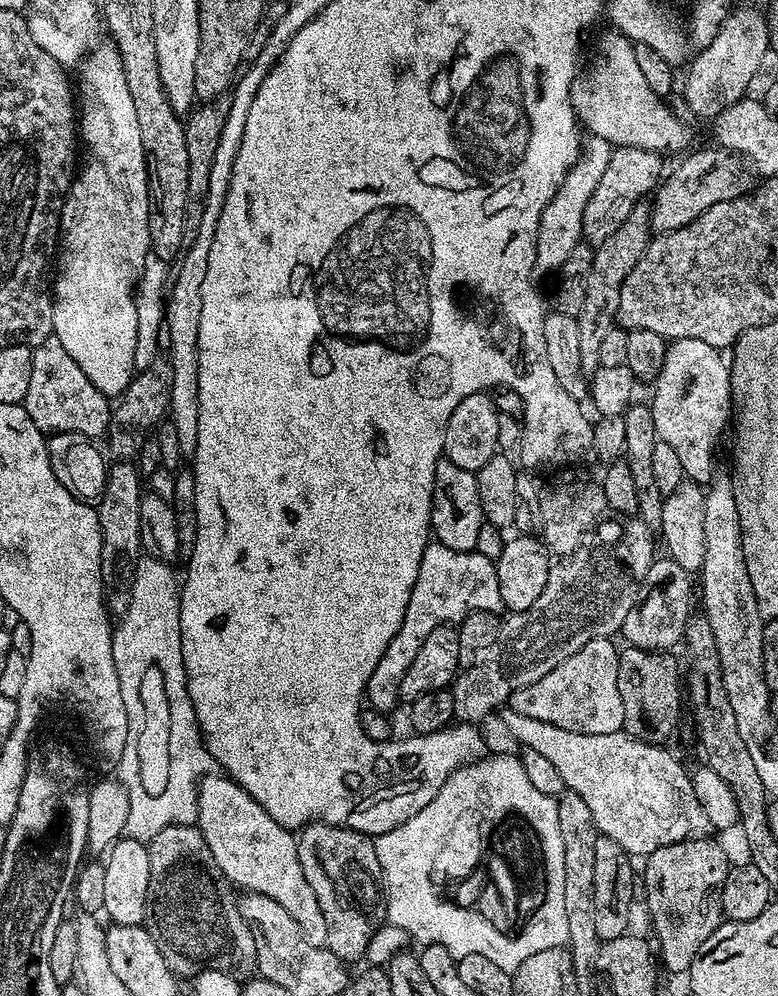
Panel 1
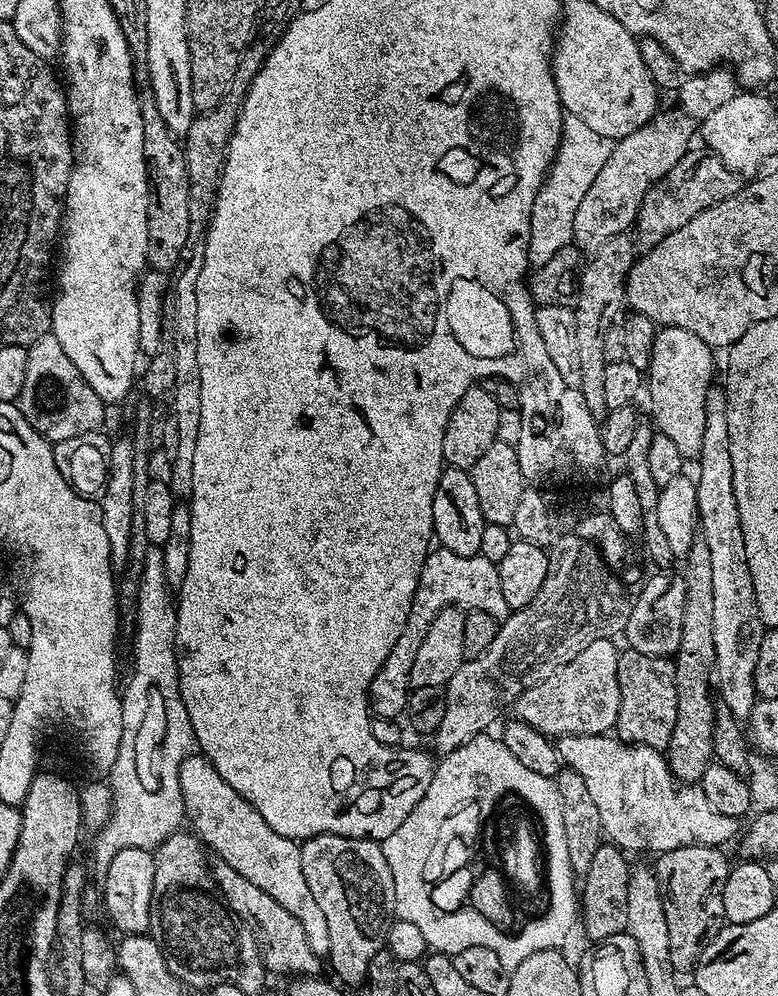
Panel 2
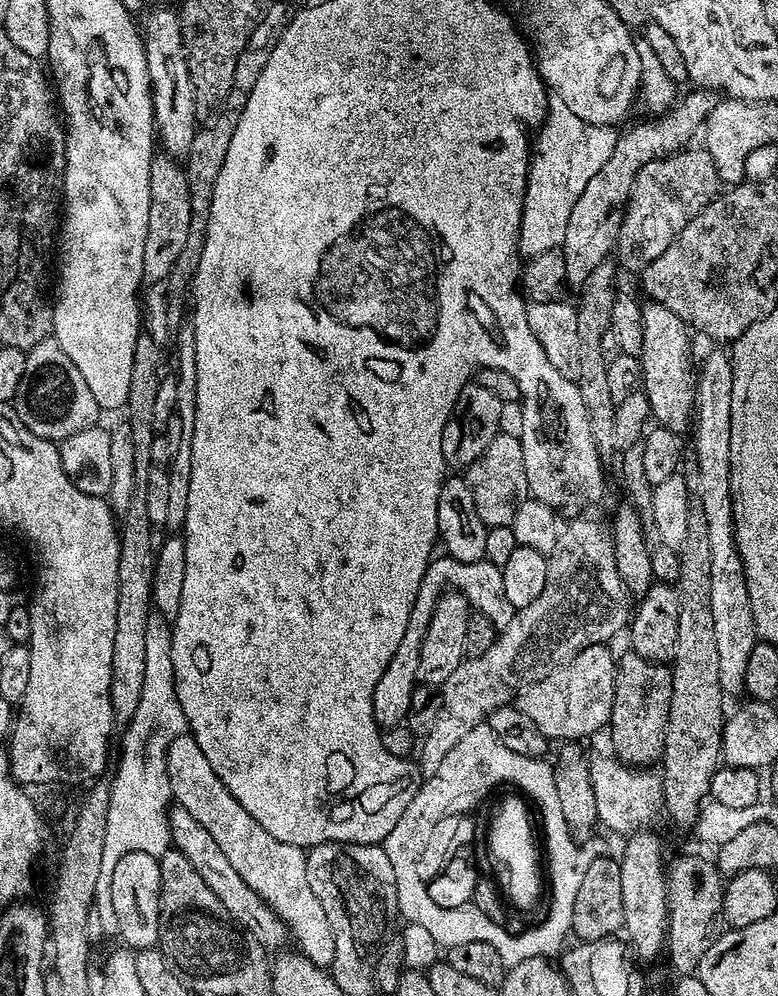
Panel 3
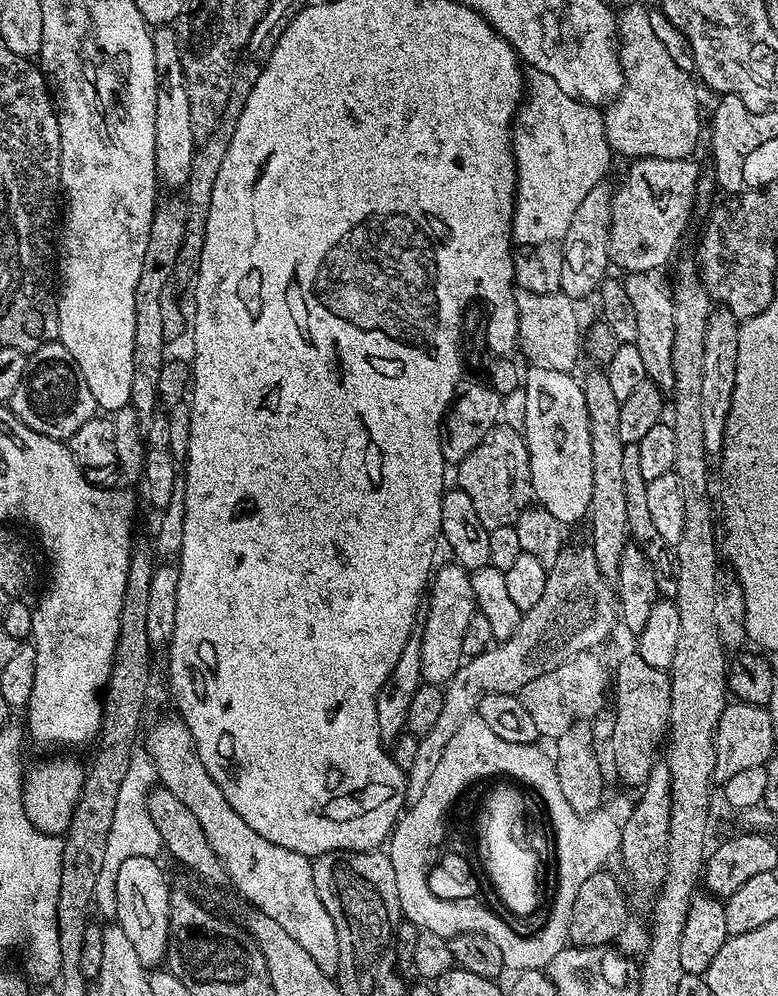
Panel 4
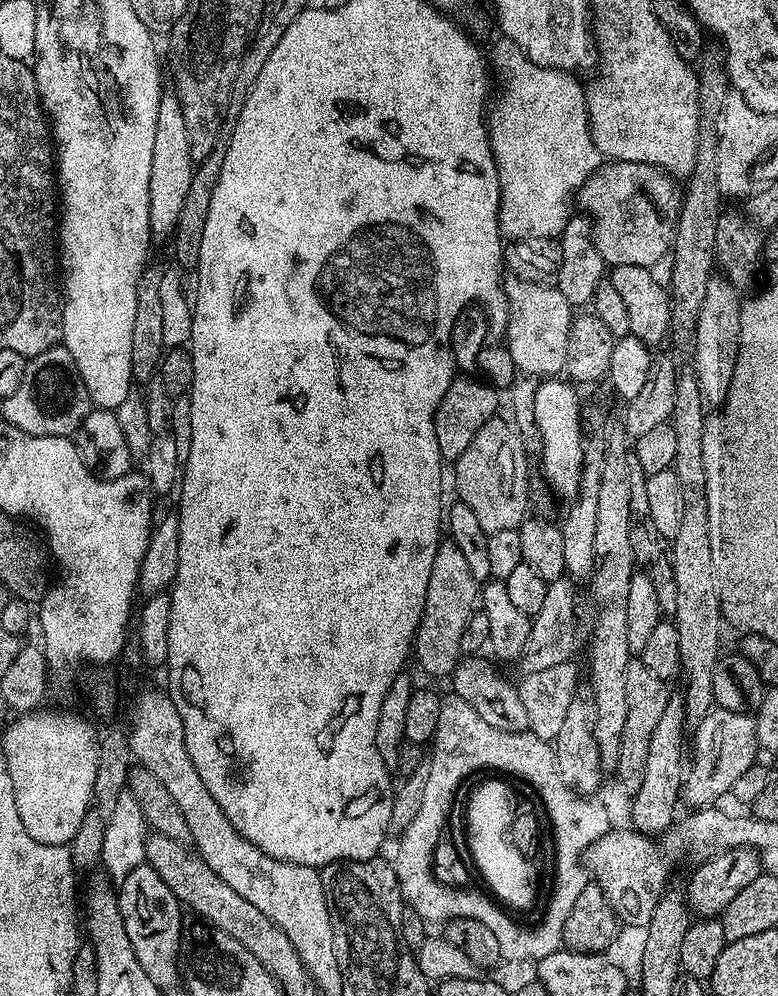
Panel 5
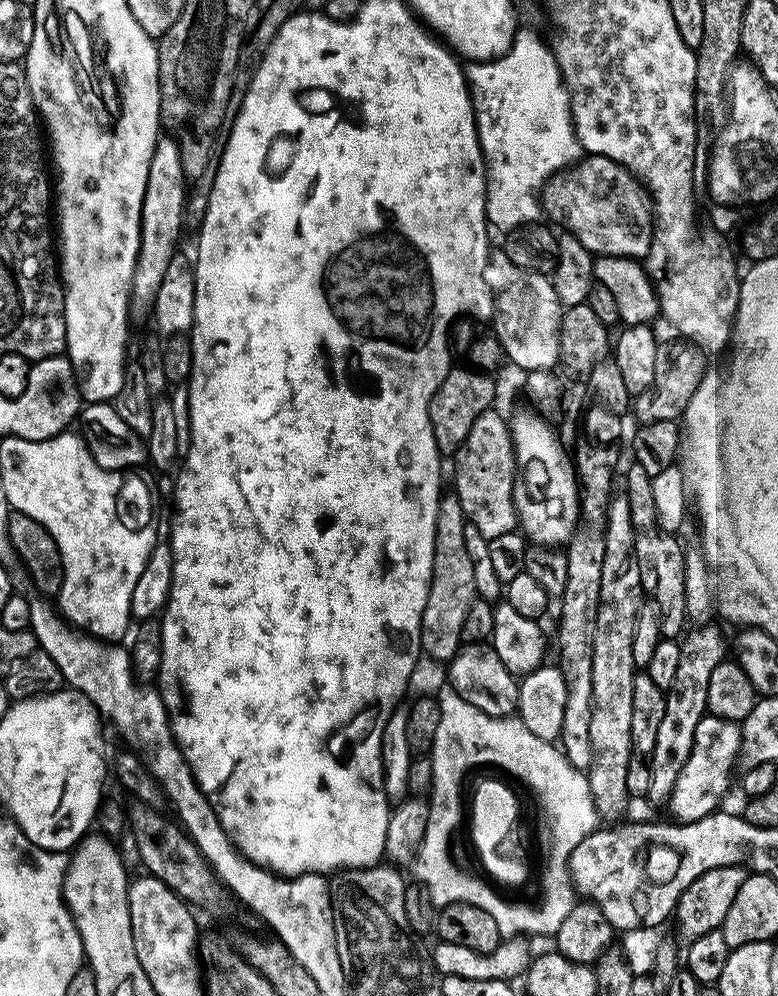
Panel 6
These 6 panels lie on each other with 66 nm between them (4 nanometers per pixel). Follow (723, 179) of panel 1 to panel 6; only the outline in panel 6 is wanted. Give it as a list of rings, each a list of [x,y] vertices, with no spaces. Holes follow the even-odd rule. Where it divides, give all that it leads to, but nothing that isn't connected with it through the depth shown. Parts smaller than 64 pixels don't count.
[[[585,155],[567,170],[552,176],[542,189],[542,208],[552,220],[565,224],[567,231],[576,235],[582,246],[593,254],[603,256],[629,256],[632,260],[647,257],[652,245],[654,205],[643,183],[618,162],[605,156]]]

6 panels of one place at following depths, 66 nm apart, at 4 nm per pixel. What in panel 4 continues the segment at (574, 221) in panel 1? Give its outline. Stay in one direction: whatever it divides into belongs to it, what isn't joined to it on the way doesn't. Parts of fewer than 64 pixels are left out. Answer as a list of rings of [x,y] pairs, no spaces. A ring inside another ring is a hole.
[[[532,70],[527,73],[526,95],[510,131],[516,160],[512,239],[520,246],[563,241],[574,210],[605,179],[614,159],[604,129],[604,113],[599,107],[570,98],[554,78]]]

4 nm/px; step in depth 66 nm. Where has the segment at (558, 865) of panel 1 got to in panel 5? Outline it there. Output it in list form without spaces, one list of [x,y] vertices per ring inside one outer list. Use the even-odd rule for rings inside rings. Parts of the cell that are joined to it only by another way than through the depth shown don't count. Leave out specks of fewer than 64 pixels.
[[[452,694],[449,697],[449,700],[447,697],[440,705],[438,730],[430,744],[432,754],[430,750],[430,759],[426,764],[426,794],[422,798],[422,807],[418,809],[417,816],[410,821],[407,828],[403,829],[401,836],[404,837],[400,840],[400,849],[396,852],[396,860],[394,859],[400,895],[404,897],[407,907],[420,915],[425,922],[447,922],[459,916],[474,918],[490,926],[490,930],[494,930],[501,957],[508,959],[509,956],[512,960],[539,962],[543,956],[561,947],[564,923],[570,914],[570,906],[574,906],[578,894],[582,894],[585,886],[586,876],[582,871],[582,861],[591,844],[610,830],[606,810],[595,799],[585,798],[569,788],[560,776],[556,754],[549,741],[538,738],[529,731],[498,730],[495,726],[489,726],[483,718],[478,718],[477,712],[459,696]],[[465,772],[470,772],[472,790],[482,788],[490,782],[504,780],[505,774],[520,778],[522,782],[532,782],[540,788],[545,800],[548,800],[548,807],[552,808],[552,817],[555,819],[556,828],[559,829],[560,874],[548,920],[542,928],[534,932],[534,936],[526,930],[513,927],[512,922],[506,920],[500,912],[496,912],[484,898],[476,894],[444,890],[432,883],[432,877],[429,876],[428,852],[432,852],[432,844],[436,844],[436,832],[441,831],[442,822],[446,820],[445,809],[448,808],[449,796],[452,796],[453,788]]]

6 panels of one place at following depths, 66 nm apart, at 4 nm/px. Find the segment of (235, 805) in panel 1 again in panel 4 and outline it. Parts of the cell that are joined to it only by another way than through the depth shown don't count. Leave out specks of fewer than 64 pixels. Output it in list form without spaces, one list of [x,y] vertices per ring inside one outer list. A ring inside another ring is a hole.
[[[171,715],[158,721],[148,732],[146,751],[156,767],[157,781],[170,790],[170,794],[178,794],[178,799],[186,802],[194,818],[198,818],[202,830],[206,830],[207,841],[214,846],[214,854],[218,854],[226,870],[228,884],[236,887],[251,907],[274,918],[274,922],[278,922],[278,926],[282,926],[282,930],[314,958],[322,974],[335,977],[338,930],[334,930],[334,918],[330,918],[326,906],[322,906],[322,898],[318,898],[312,860],[294,850],[274,846],[274,842],[266,842],[258,830],[250,830],[250,826],[238,818],[230,802],[226,802],[226,794],[218,790],[218,782],[206,774],[206,766],[202,766],[202,758],[198,758],[196,743],[186,722],[179,715]]]

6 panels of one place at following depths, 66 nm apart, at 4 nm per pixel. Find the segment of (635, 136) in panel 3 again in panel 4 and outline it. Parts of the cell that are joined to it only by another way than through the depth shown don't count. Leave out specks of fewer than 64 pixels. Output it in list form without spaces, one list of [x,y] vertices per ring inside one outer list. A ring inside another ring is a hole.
[[[601,182],[582,198],[578,210],[574,210],[574,218],[570,221],[570,230],[566,230],[562,241],[562,282],[560,291],[570,299],[583,302],[588,295],[595,293],[609,275],[608,235],[612,225],[612,194],[613,189]]]

